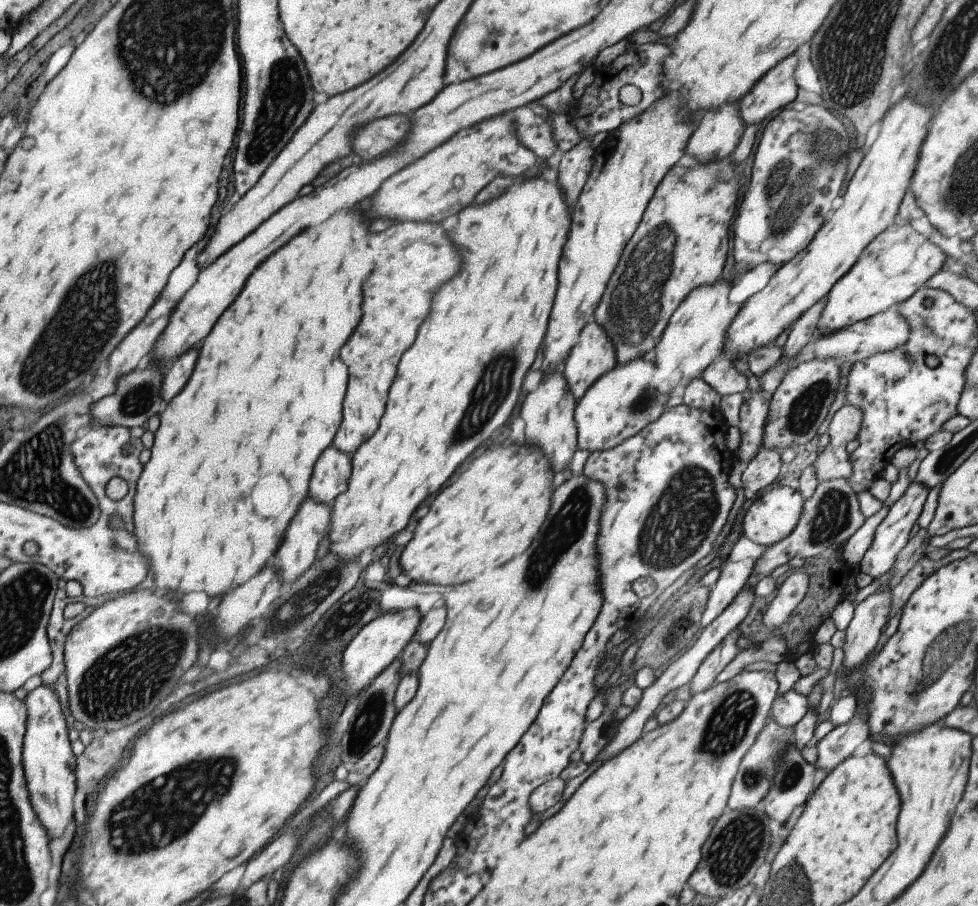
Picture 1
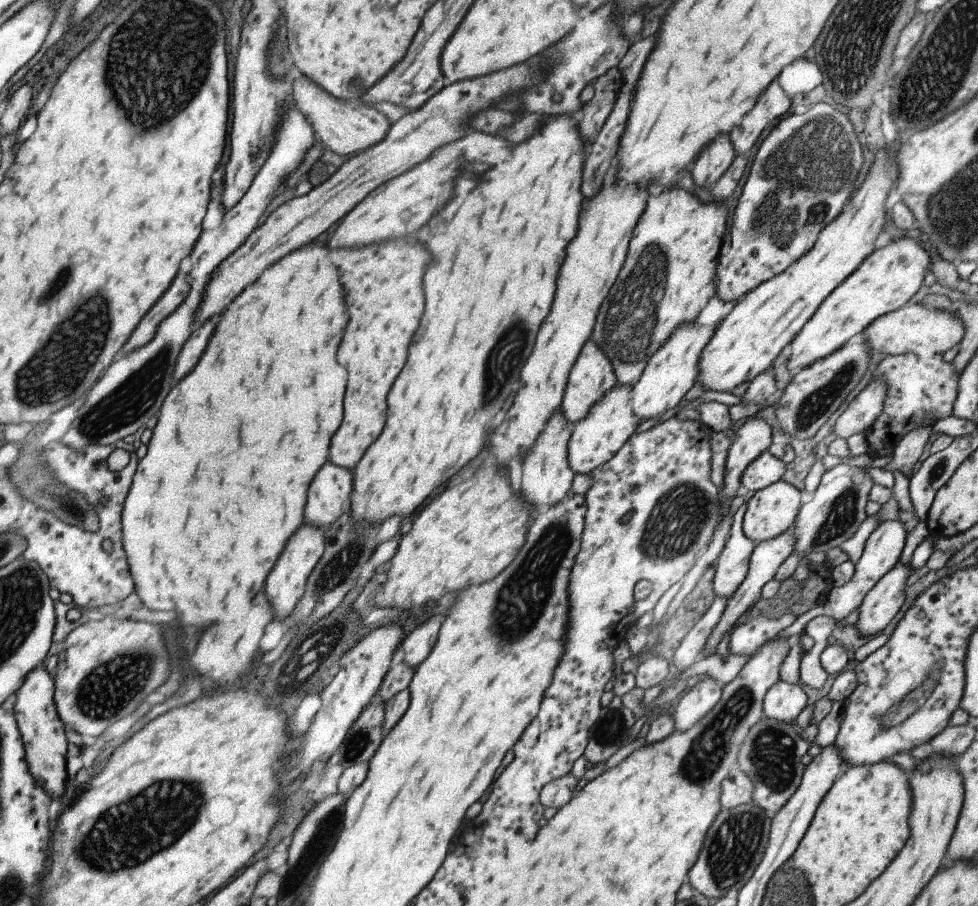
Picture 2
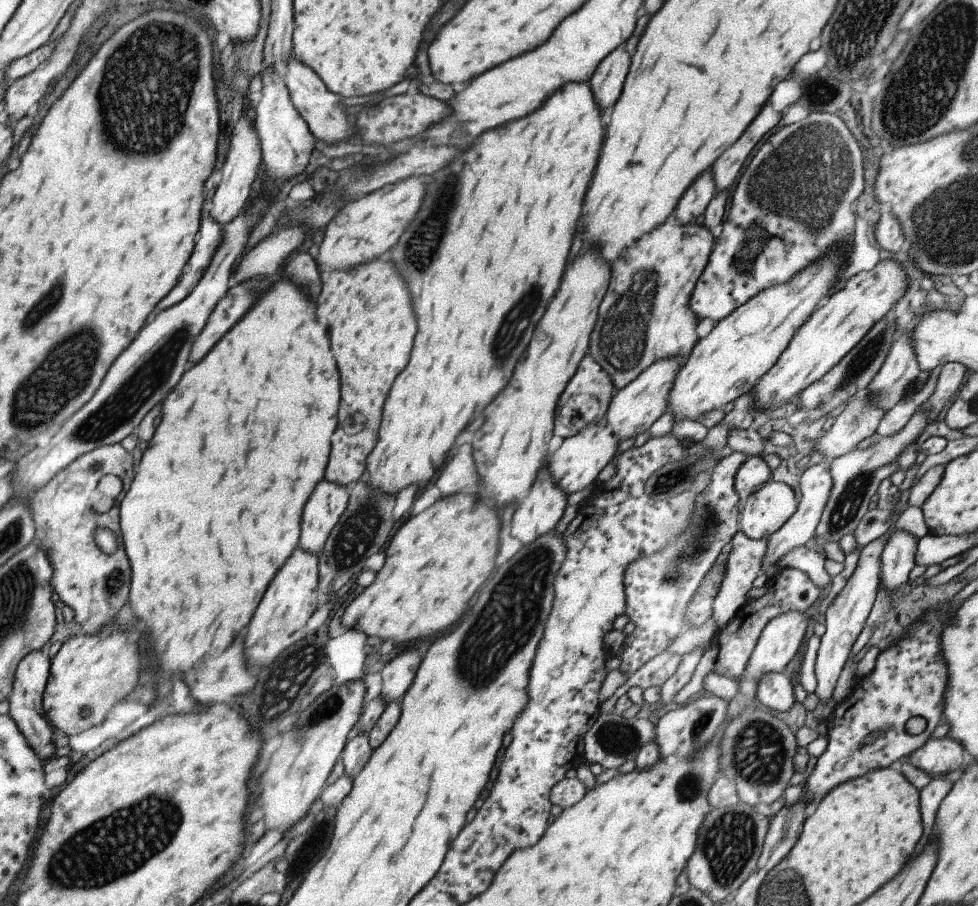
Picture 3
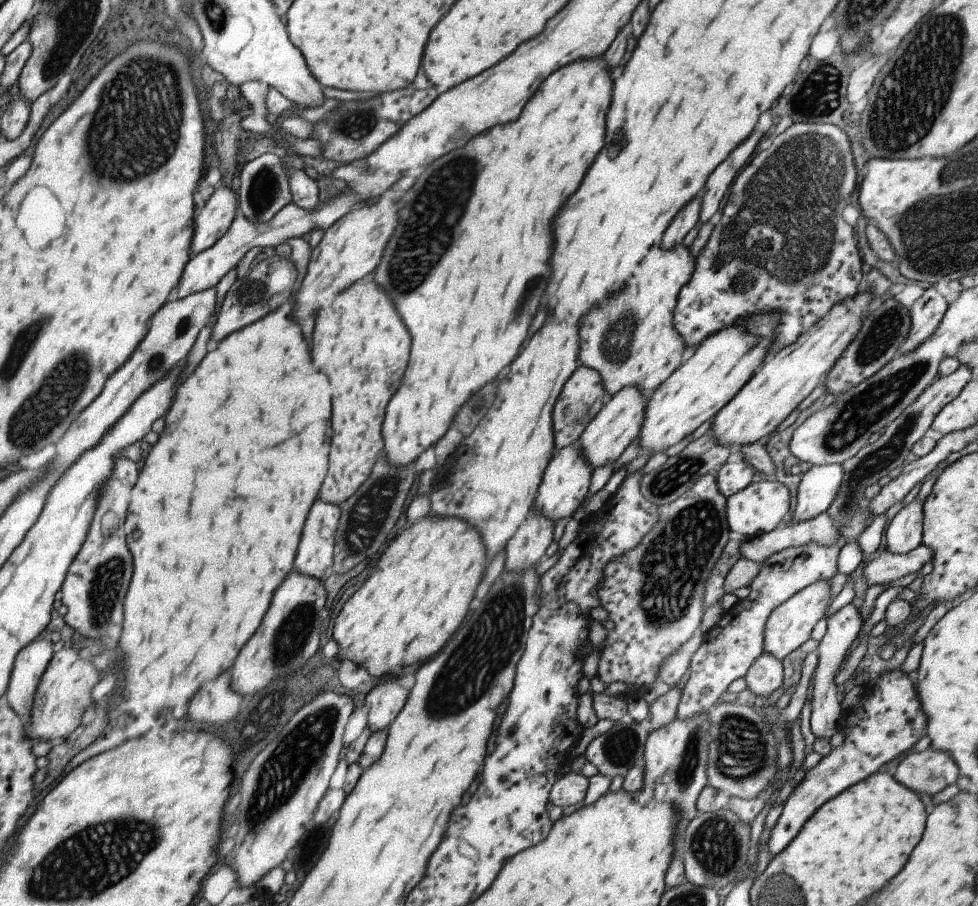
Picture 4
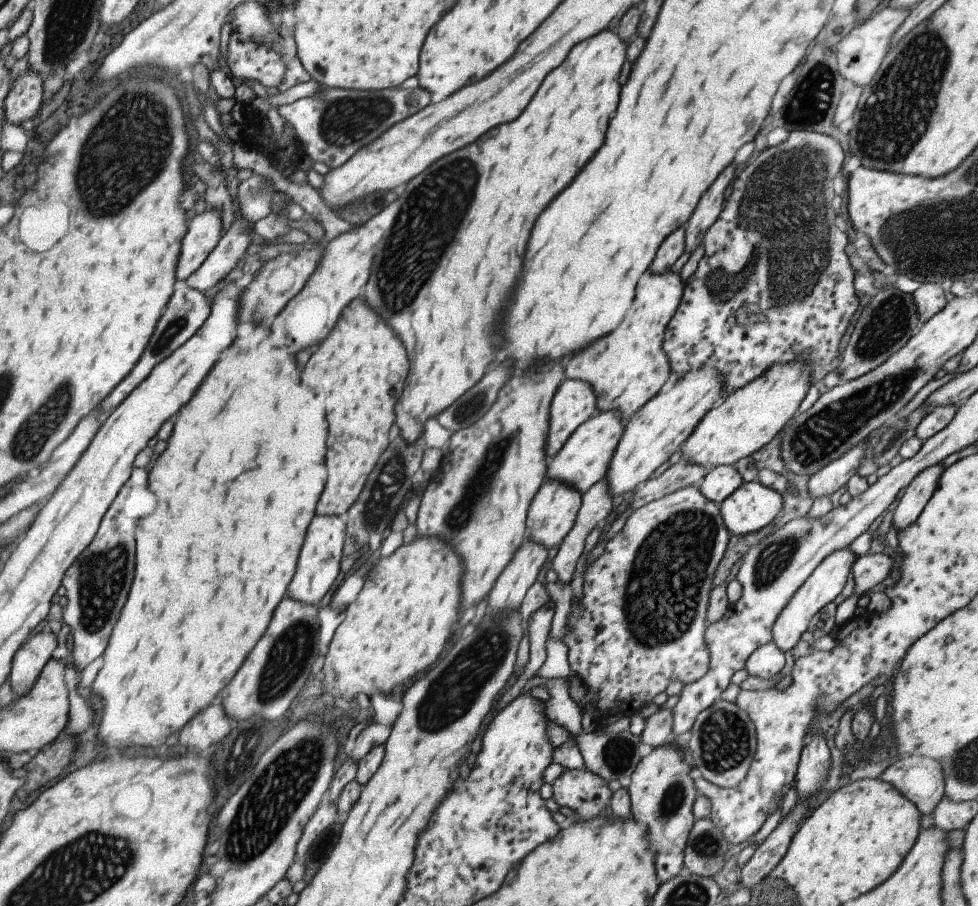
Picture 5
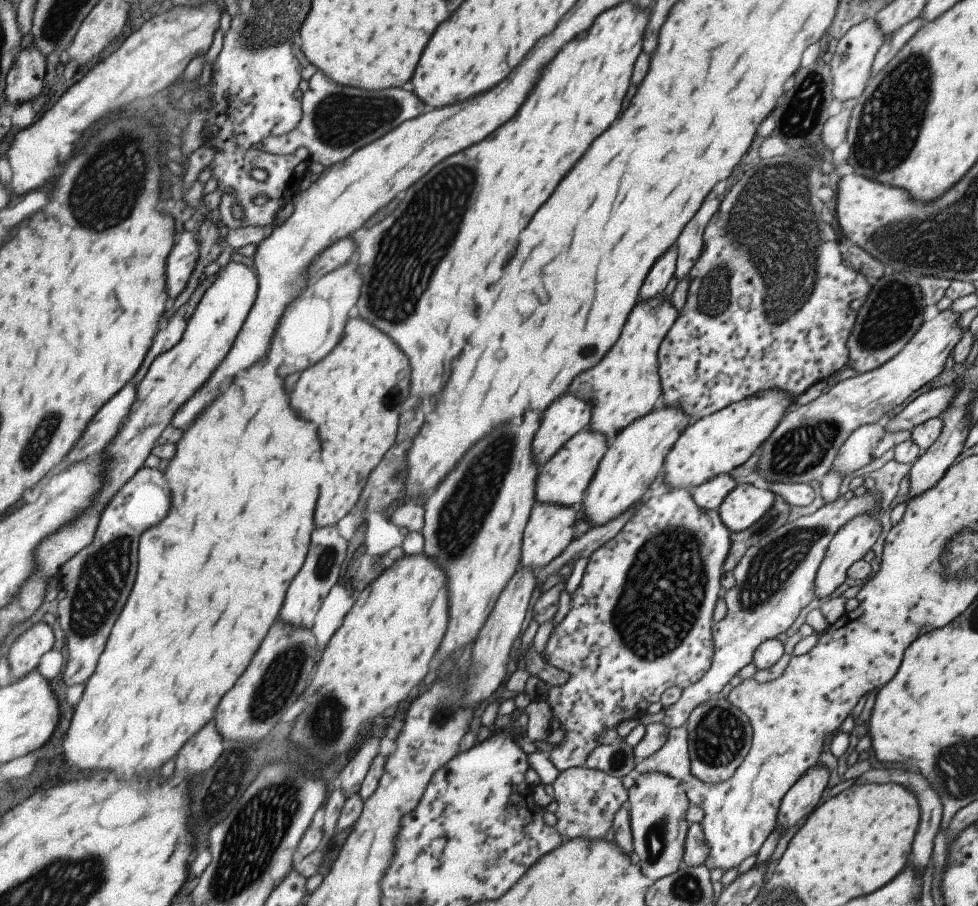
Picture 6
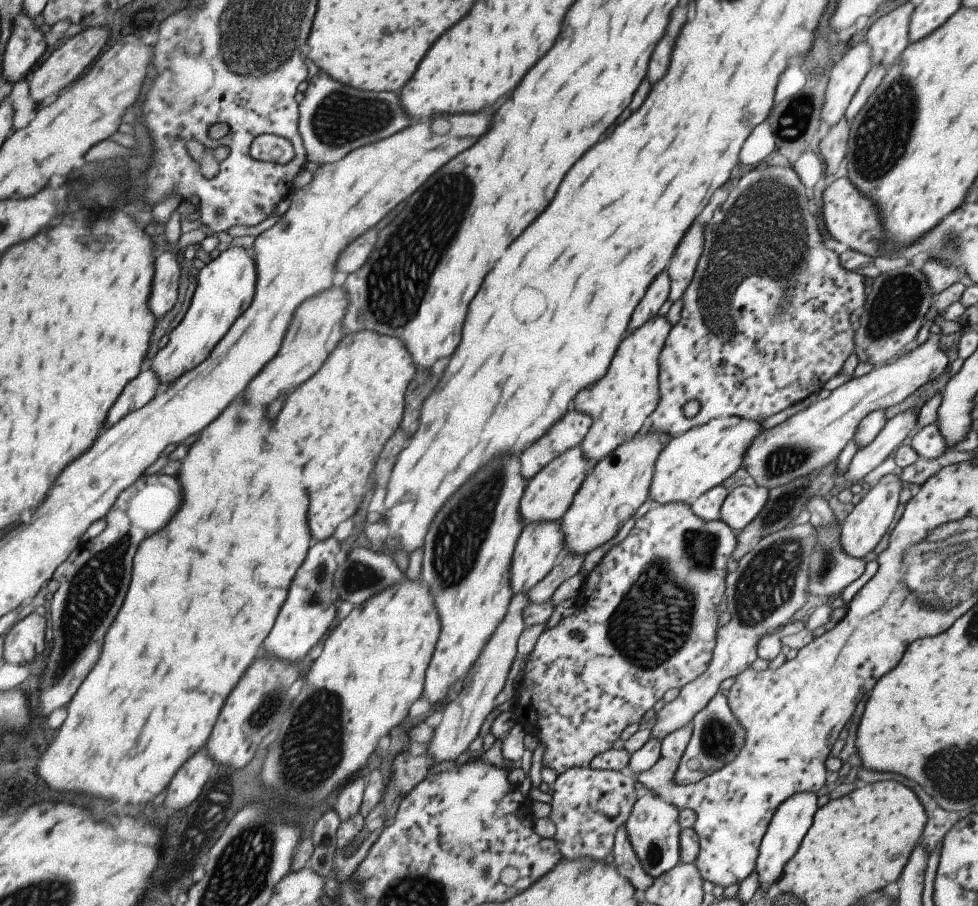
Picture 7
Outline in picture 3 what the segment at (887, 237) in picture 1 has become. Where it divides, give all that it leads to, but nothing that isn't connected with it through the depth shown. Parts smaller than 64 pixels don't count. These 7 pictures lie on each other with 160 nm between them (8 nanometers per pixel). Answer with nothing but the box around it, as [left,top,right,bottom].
[749,258,907,411]

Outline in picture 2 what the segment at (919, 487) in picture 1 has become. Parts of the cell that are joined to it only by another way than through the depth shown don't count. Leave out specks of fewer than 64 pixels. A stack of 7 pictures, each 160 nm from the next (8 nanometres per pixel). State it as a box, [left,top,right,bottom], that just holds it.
[776,518,908,641]

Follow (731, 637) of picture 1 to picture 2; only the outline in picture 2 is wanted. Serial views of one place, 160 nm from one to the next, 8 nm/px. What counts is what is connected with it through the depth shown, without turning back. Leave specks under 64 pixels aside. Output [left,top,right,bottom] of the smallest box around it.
[670,675,722,730]

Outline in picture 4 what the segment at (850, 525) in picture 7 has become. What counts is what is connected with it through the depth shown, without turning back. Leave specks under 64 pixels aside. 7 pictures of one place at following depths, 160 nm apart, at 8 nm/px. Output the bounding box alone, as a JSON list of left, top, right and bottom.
[763,581,829,660]

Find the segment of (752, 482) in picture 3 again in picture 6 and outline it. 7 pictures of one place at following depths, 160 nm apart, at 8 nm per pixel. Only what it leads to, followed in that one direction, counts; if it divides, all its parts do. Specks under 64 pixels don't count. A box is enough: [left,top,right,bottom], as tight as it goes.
[690,473,735,510]

